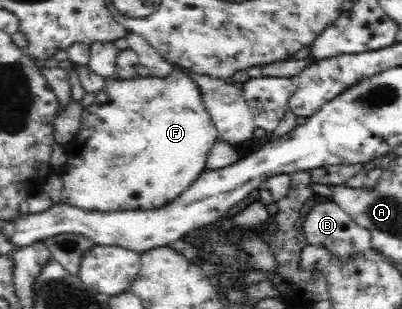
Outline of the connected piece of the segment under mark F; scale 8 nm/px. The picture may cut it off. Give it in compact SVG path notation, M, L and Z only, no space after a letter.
M178 68L172 69L172 72L166 78L156 78L154 76L137 76L130 80L116 78L111 83L106 83L96 92L95 102L85 108L80 134L71 142L70 146L65 147L67 160L58 173L63 184L60 203L86 211L98 211L99 213L162 208L170 202L174 202L174 199L178 198L182 191L186 190L205 171L208 151L219 140L217 128L212 124L204 105L202 105L198 87Z

